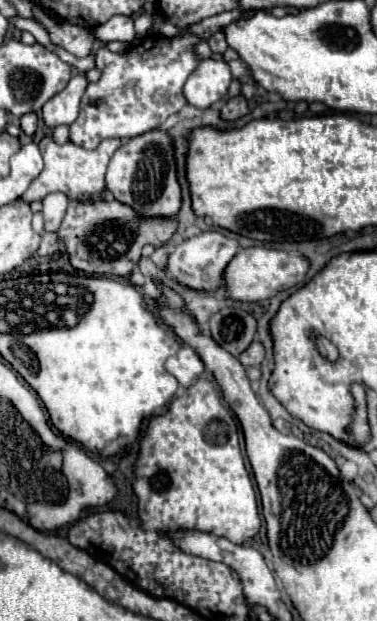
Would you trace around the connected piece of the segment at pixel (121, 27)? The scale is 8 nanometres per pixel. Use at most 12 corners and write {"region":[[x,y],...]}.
{"region":[[113,16],[95,28],[95,36],[133,42],[137,32],[131,16]]}

